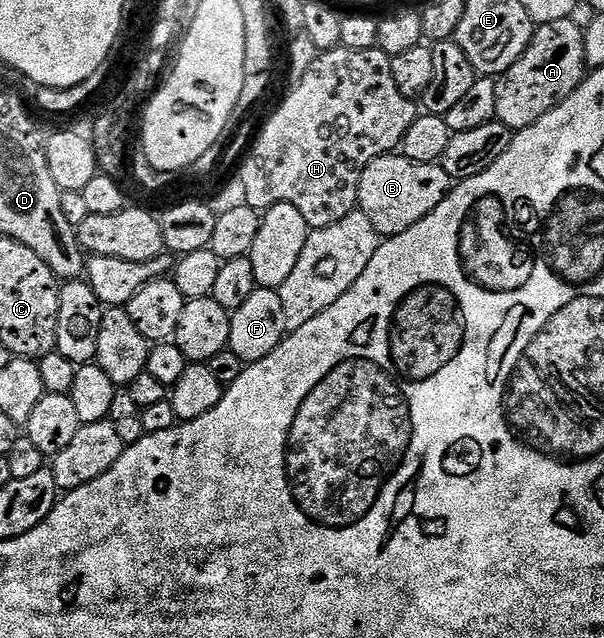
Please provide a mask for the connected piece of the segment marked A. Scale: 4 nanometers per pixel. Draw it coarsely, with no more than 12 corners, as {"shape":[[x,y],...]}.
{"shape":[[546,22],[496,80],[496,120],[538,122],[586,75],[584,30]]}

